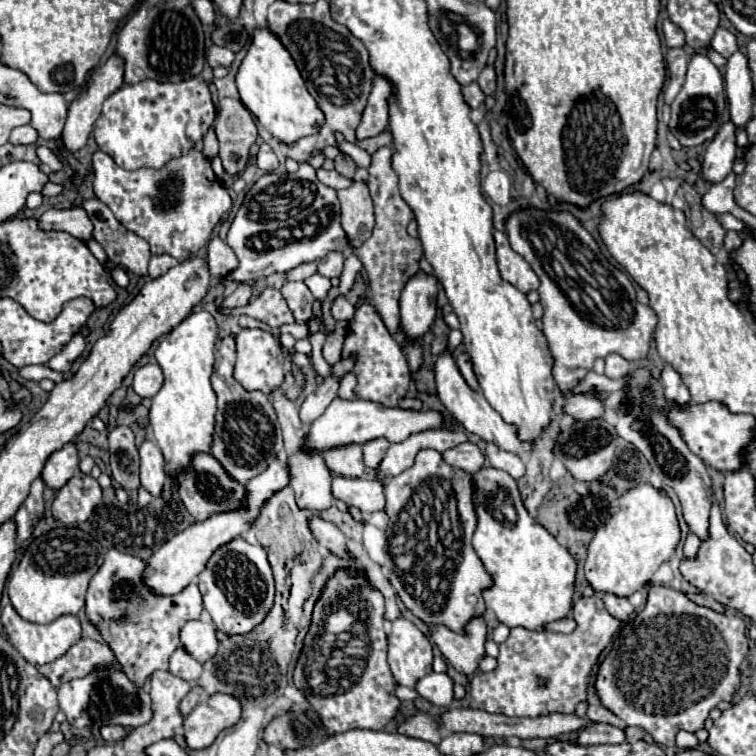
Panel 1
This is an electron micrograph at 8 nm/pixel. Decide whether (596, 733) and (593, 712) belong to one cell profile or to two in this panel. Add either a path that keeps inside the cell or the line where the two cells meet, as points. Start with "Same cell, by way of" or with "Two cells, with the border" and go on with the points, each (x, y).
Two cells, with the border (591, 722), (610, 724), (614, 727), (623, 728)

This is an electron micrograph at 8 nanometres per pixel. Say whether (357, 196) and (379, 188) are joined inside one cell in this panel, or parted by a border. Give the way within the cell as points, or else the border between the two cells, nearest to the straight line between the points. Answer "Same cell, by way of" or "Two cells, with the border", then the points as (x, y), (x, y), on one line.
Two cells, with the border (353, 248), (359, 247), (366, 239), (371, 237), (372, 229), (374, 229), (375, 225), (373, 201), (367, 182)

